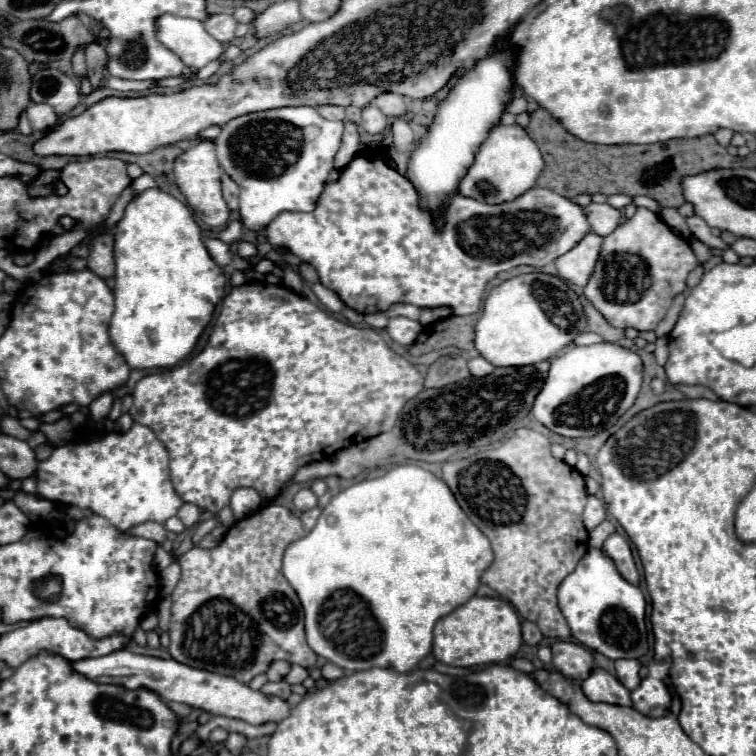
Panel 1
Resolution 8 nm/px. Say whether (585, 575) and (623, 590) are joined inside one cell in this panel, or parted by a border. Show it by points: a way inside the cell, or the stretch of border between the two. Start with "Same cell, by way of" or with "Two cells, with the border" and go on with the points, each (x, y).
Same cell, by way of (624, 588)

